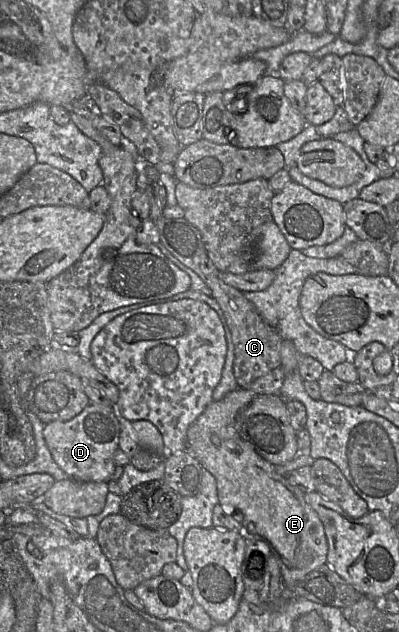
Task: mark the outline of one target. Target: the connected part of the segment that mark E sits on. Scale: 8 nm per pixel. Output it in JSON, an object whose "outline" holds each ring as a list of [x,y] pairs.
{"outline":[[[237,388],[227,393],[221,400],[212,401],[202,412],[202,414],[189,426],[186,434],[187,450],[191,453],[200,463],[201,467],[208,471],[216,480],[217,494],[219,504],[226,510],[232,510],[232,512],[238,513],[245,526],[245,536],[248,538],[261,538],[265,540],[273,549],[273,552],[278,555],[281,560],[281,572],[283,577],[283,583],[287,590],[290,592],[289,598],[294,598],[293,588],[294,586],[304,580],[304,578],[311,572],[322,566],[328,566],[327,554],[328,554],[328,542],[325,535],[325,530],[322,521],[312,507],[306,502],[305,494],[297,487],[291,485],[287,481],[287,476],[280,476],[275,471],[275,468],[268,461],[260,457],[247,443],[245,443],[237,430],[237,416],[254,400],[257,396],[251,390]]]}

